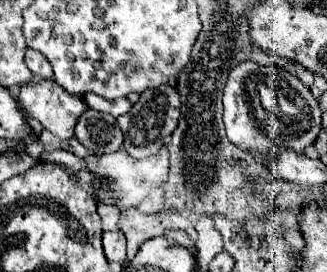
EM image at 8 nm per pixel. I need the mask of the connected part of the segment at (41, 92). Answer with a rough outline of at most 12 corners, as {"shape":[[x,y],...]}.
{"shape":[[53,80],[21,86],[19,104],[61,140],[85,110]]}

